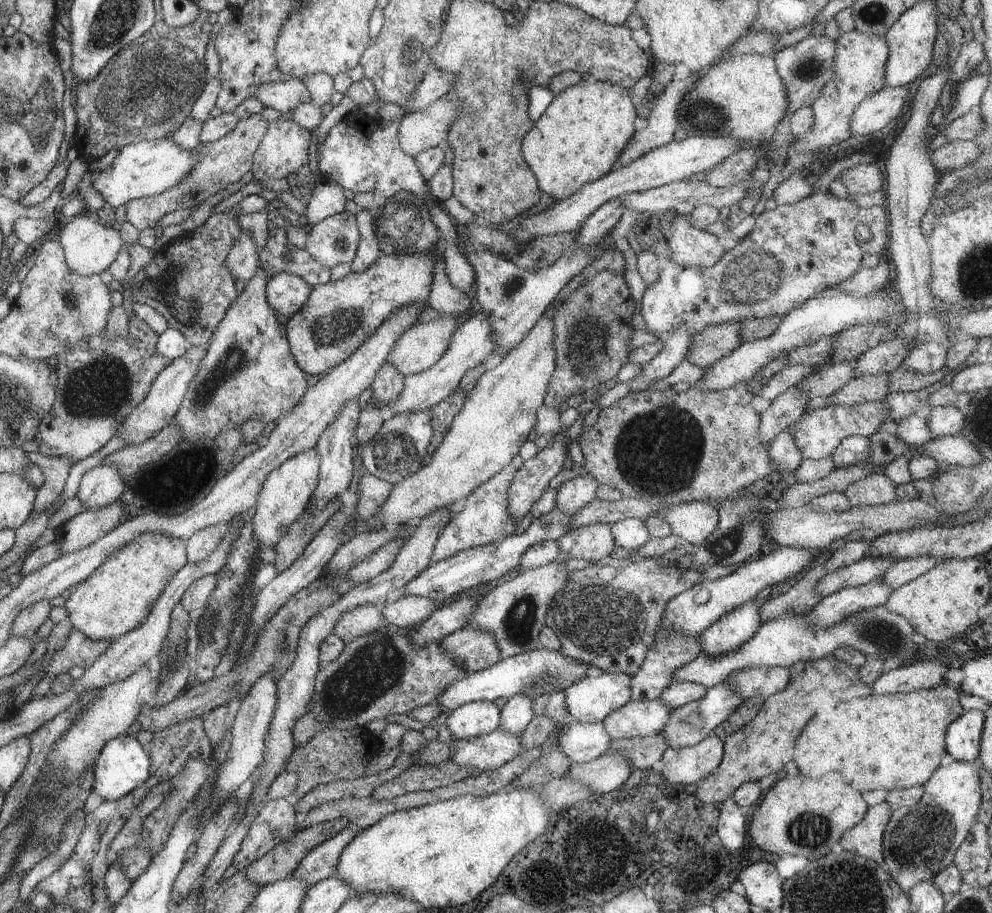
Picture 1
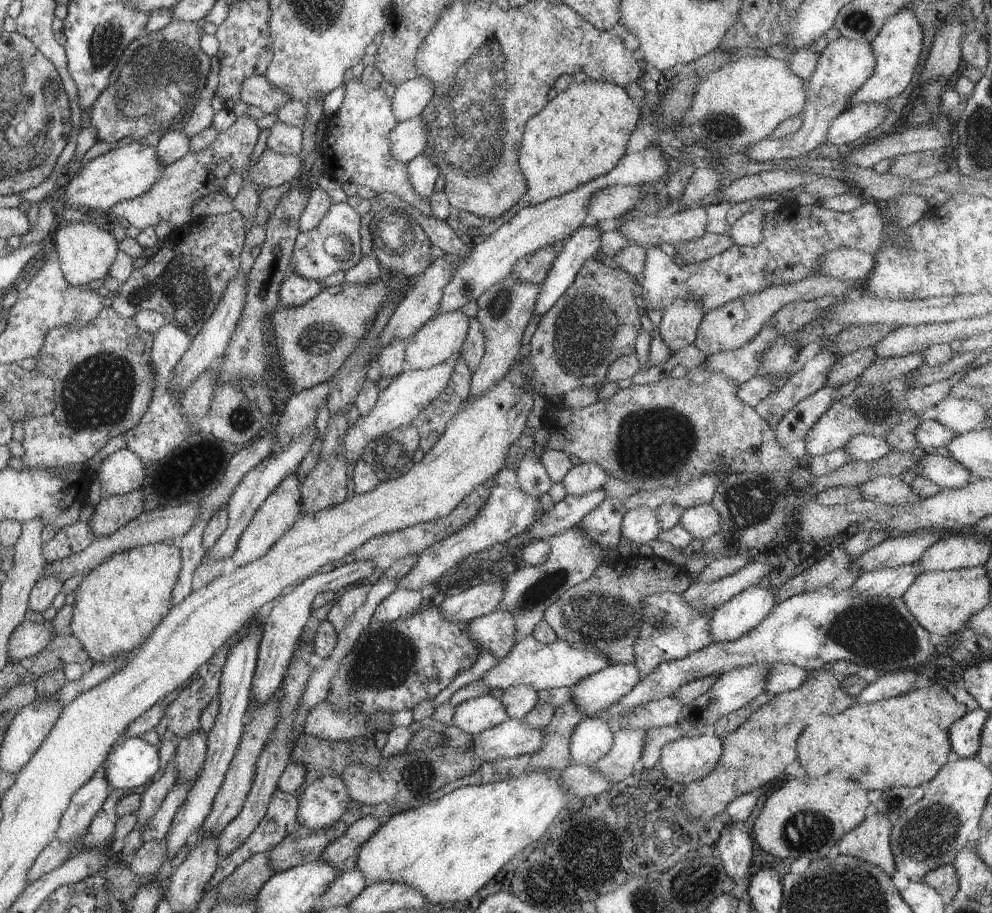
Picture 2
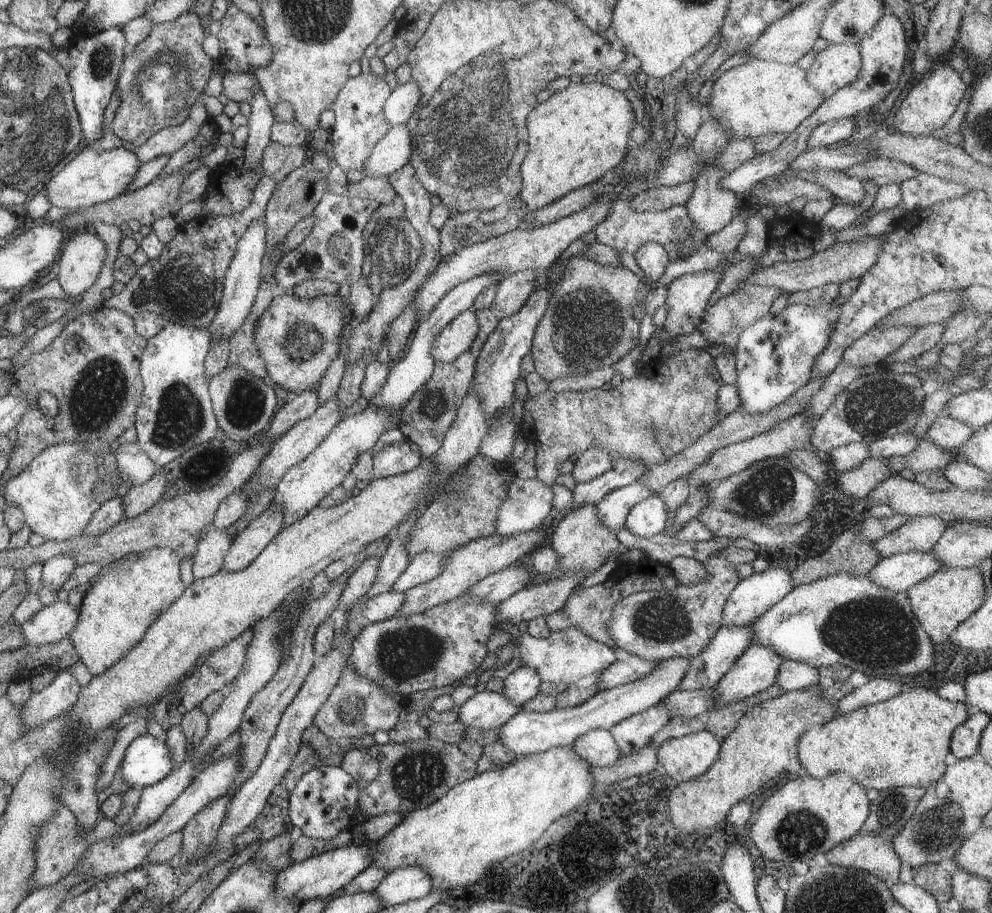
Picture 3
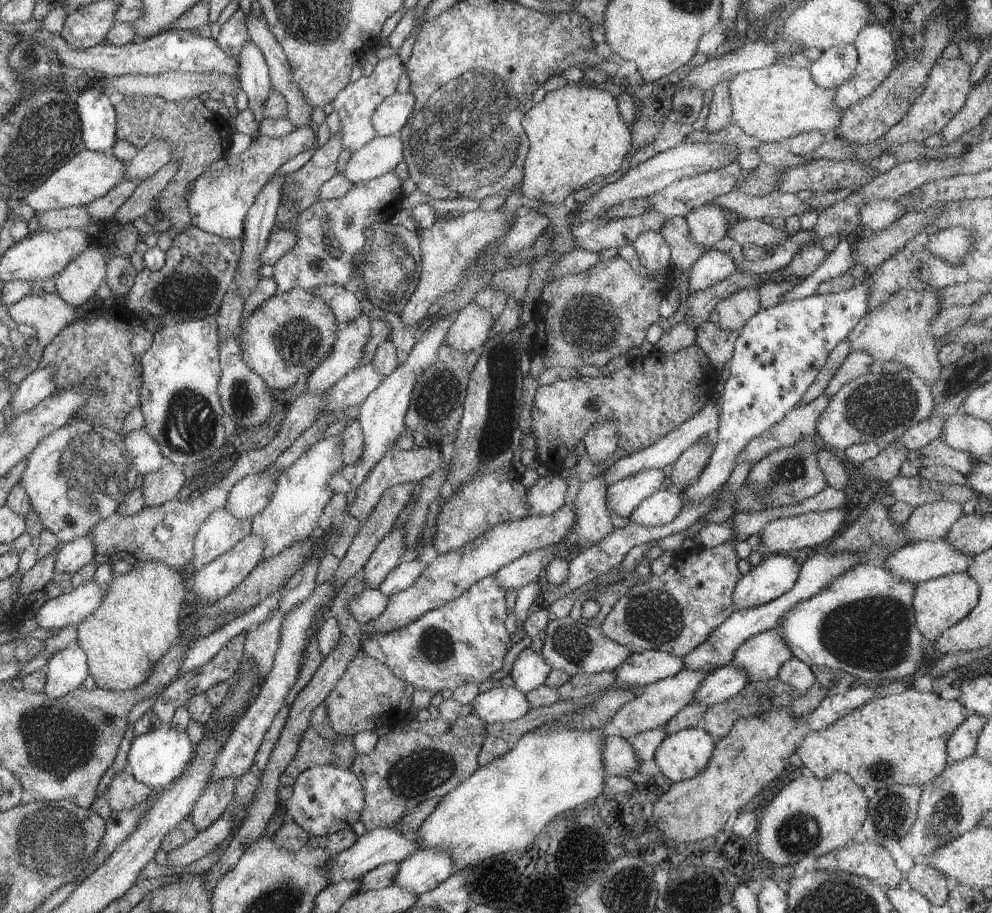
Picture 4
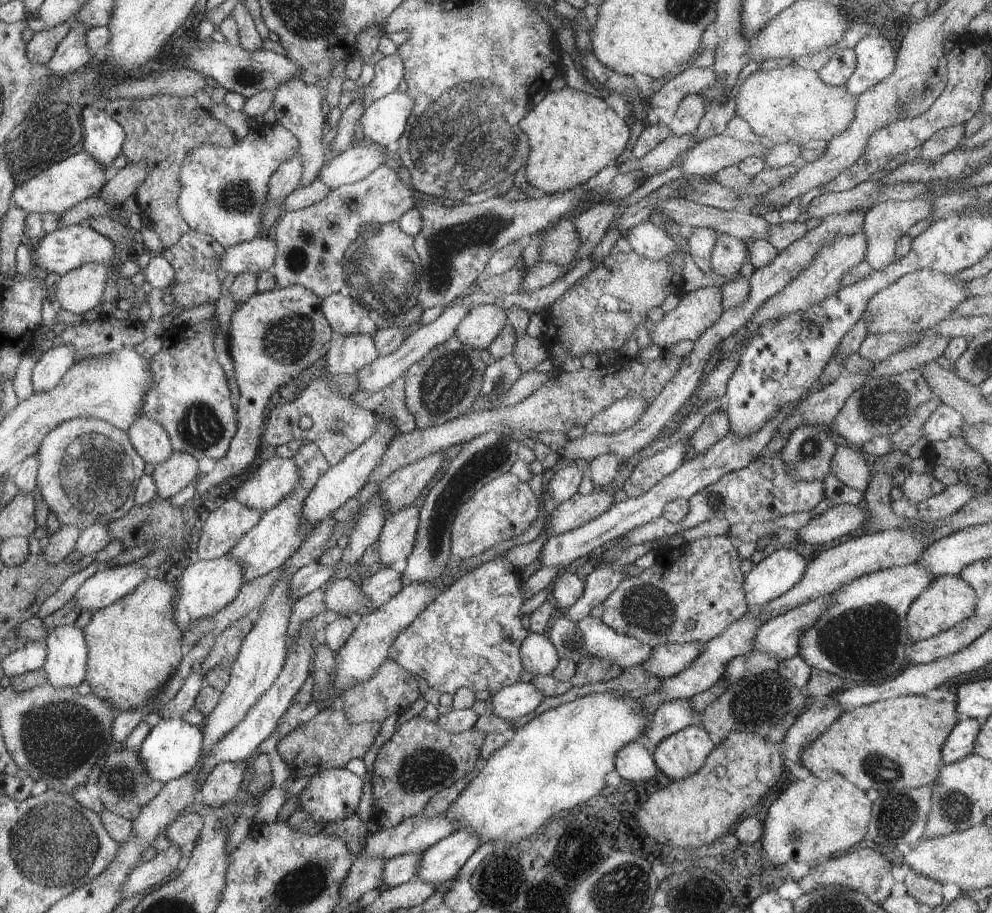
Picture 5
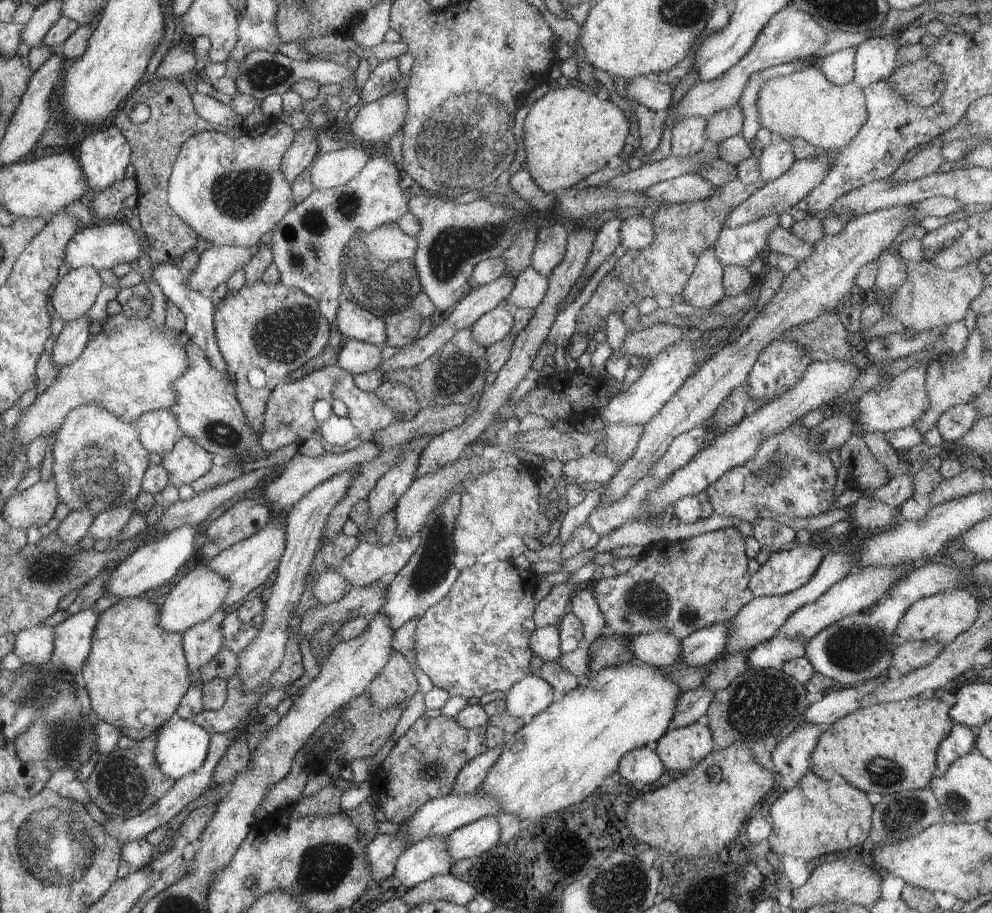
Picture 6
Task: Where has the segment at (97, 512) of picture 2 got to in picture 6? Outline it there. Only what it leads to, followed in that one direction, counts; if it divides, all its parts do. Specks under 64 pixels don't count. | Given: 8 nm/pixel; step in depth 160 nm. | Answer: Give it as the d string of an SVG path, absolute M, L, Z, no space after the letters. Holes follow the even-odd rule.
M182 435L171 451L162 456L161 465L169 472L169 484L180 488L203 477L213 468L212 453L200 448L192 438Z

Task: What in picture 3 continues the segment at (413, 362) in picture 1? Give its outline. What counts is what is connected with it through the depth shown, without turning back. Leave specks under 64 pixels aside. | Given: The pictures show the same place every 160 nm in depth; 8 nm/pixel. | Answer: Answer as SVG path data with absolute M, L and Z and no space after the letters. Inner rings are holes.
M473 308L454 318L434 340L432 356L436 363L453 362L460 354L469 350L478 336L478 330L478 316Z

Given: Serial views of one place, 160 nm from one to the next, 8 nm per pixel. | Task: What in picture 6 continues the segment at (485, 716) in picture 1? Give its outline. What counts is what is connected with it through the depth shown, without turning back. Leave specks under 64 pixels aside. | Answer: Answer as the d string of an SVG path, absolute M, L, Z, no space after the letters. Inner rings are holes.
M529 674L516 682L505 694L505 710L508 714L529 723L539 712L554 702L554 689L548 681Z

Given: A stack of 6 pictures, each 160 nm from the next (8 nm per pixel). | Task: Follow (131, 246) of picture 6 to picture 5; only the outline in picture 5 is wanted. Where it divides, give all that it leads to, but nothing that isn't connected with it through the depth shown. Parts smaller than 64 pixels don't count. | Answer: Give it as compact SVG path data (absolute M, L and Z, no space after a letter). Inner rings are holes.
M73 225L62 227L39 239L33 262L48 273L62 276L88 263L97 262L110 266L116 249L116 245L108 237L102 236L102 233L92 227Z

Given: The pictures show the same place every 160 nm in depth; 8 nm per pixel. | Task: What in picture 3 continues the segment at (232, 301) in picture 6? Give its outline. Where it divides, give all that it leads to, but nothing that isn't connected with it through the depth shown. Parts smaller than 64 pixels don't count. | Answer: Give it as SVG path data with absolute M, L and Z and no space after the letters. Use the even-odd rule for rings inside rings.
M290 291L276 296L256 324L254 340L264 358L268 378L280 388L300 394L319 387L326 371L338 358L346 304L334 294L302 299Z

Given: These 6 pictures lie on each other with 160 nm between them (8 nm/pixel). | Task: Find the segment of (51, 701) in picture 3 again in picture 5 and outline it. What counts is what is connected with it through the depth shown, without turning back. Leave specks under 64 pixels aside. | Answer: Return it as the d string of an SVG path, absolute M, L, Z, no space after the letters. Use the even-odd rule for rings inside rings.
M59 626L44 639L47 655L43 664L47 682L57 689L77 688L87 673L85 634L73 626Z

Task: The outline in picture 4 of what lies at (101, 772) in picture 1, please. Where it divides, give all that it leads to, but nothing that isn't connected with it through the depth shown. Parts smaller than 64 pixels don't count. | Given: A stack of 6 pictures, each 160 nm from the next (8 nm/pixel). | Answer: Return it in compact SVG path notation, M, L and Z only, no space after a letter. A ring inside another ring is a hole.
M171 725L136 736L127 755L127 769L138 781L151 789L165 787L182 776L194 756L194 744L186 732Z

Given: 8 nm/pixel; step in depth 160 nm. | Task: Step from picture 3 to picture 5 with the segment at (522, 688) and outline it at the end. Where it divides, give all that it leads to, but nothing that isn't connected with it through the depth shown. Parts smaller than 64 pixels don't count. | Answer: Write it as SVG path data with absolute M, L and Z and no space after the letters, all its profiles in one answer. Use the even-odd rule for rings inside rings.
M530 633L523 640L520 656L523 670L533 677L550 675L560 659L551 640L538 633Z

